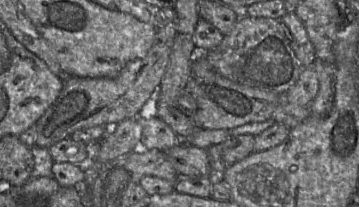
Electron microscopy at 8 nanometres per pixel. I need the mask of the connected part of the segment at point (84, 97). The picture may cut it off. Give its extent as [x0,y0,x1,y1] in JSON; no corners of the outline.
[35,22,176,149]

